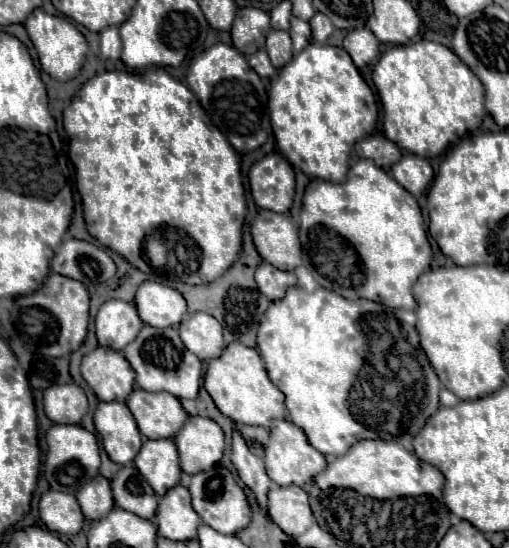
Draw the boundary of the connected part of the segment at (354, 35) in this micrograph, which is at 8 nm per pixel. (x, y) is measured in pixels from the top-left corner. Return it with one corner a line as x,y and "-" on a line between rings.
368,28
352,30
344,38
344,50
350,54
358,68
364,68
378,56
378,40

